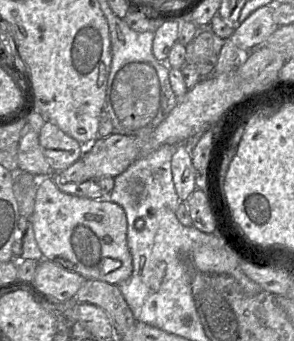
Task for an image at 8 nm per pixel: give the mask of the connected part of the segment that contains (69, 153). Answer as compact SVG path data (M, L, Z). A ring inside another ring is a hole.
M48 121L43 125L39 143L53 172L62 172L82 157L85 147L74 138L63 132L55 123Z

